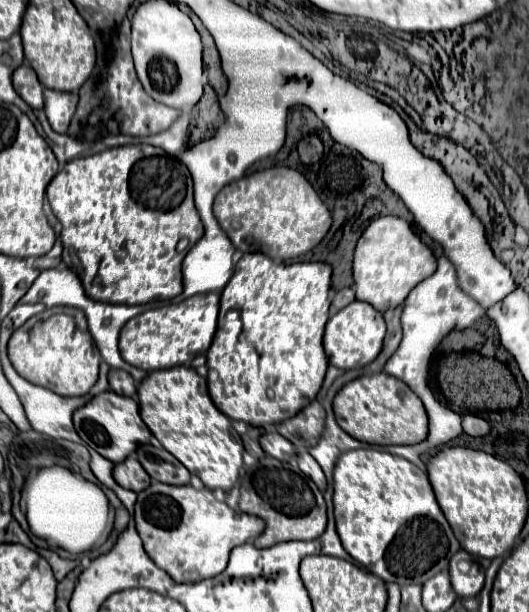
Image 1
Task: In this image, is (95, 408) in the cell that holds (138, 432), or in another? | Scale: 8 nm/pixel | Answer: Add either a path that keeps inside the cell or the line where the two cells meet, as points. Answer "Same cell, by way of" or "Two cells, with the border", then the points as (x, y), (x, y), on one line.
Same cell, by way of (107, 419)

